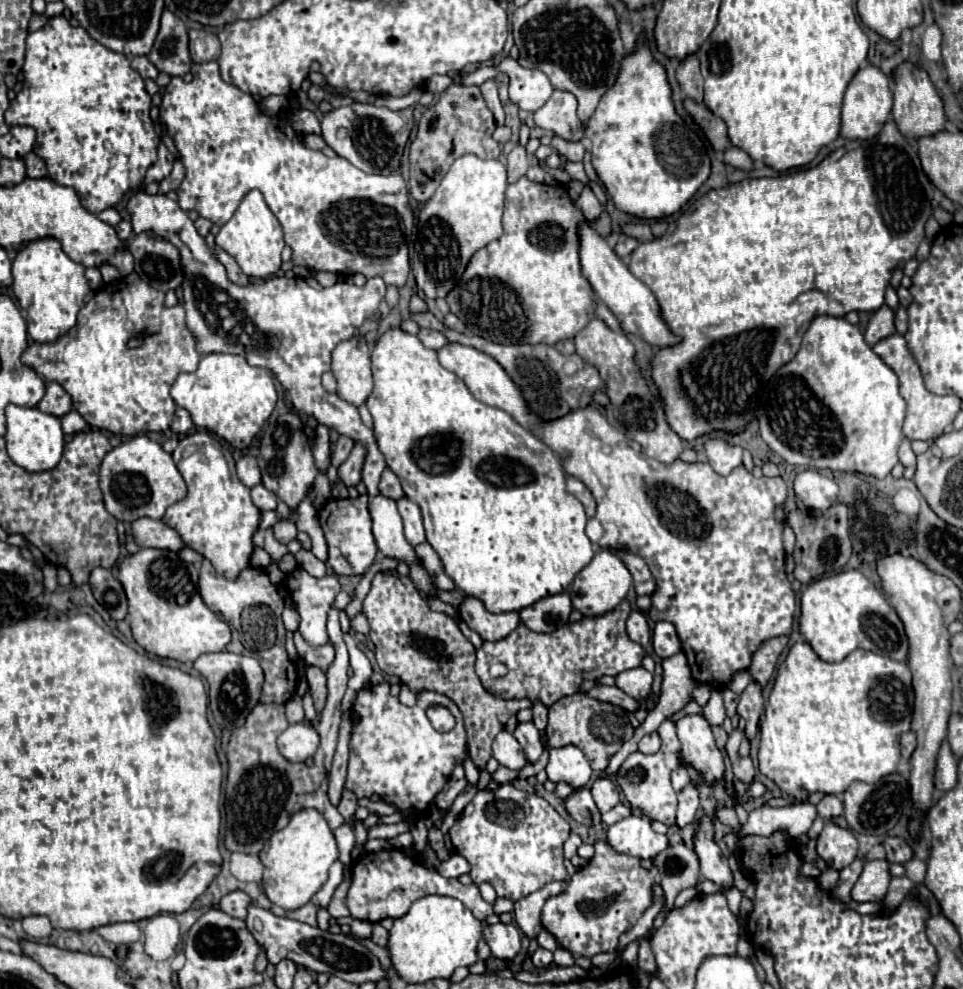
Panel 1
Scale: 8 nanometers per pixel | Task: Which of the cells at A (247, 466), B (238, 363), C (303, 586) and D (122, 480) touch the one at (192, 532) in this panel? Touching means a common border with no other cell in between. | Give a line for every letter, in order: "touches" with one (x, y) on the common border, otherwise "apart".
A: touches (238, 477)
B: touches (212, 433)
C: apart
D: touches (183, 481)

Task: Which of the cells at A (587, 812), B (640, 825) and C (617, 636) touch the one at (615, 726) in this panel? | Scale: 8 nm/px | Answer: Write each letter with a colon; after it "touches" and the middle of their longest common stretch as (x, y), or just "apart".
A: apart
B: apart
C: touches (563, 697)

